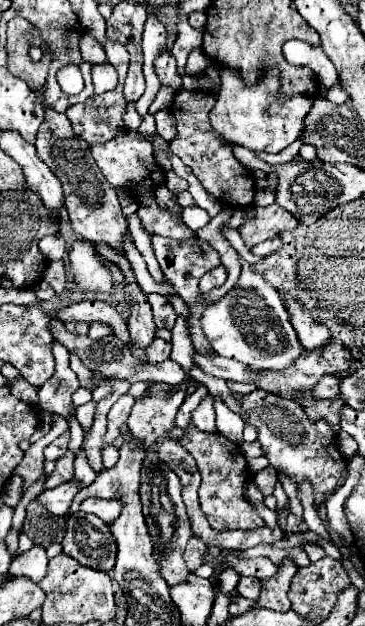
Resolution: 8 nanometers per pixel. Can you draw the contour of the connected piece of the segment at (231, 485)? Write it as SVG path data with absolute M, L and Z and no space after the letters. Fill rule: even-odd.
M189 424L185 428L185 436L181 438L181 444L197 460L197 466L203 478L199 488L199 502L211 526L215 530L249 530L253 526L255 528L263 526L263 518L257 514L255 506L245 498L249 472L245 472L247 460L241 454L239 446L221 434L199 432L195 424Z

